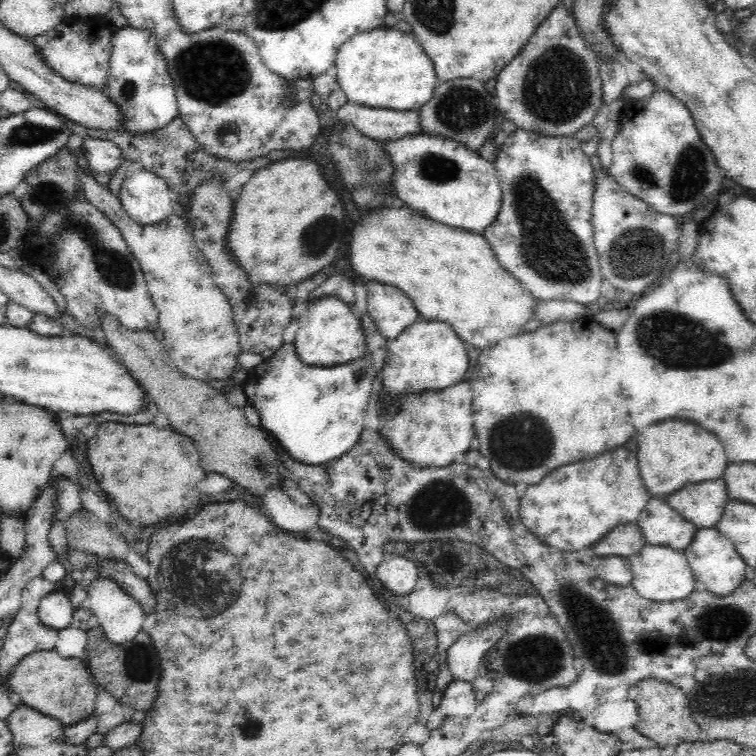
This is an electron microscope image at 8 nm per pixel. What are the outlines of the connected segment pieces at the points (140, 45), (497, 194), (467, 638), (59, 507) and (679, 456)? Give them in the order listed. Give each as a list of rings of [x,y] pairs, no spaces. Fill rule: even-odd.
[[[126,26],[114,33],[106,94],[121,110],[127,132],[157,132],[179,114],[177,94],[167,64],[151,31]]]
[[[412,135],[384,142],[393,162],[393,185],[398,198],[426,218],[471,233],[483,234],[501,209],[502,191],[495,165],[462,143],[449,138]]]
[[[504,621],[493,622],[488,628],[481,628],[473,635],[467,631],[452,644],[447,652],[447,666],[453,680],[472,682],[479,676],[479,664],[492,644],[496,644],[504,634]]]
[[[52,477],[46,486],[52,487],[56,491],[56,498],[52,500],[54,503],[54,520],[63,523],[76,513],[84,510],[80,488],[76,486],[76,482],[68,479],[68,477]]]
[[[666,420],[662,424],[646,428],[638,438],[638,462],[640,474],[650,494],[666,496],[683,486],[704,480],[723,478],[728,464],[722,444],[714,434],[702,426],[694,426],[680,420]]]

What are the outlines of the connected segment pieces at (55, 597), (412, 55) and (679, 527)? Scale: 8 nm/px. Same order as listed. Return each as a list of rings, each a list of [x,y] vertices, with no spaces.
[[[58,590],[41,598],[38,607],[38,616],[42,624],[62,630],[72,622],[73,604],[64,592]]]
[[[394,27],[356,33],[338,50],[337,81],[348,100],[375,109],[420,111],[438,86],[434,63],[411,34]]]
[[[649,500],[636,523],[646,545],[667,546],[680,553],[698,530],[662,500]]]

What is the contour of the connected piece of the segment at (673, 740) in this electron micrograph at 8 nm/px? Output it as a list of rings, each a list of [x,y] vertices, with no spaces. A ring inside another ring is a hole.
[[[644,679],[637,685],[637,695],[634,699],[638,707],[638,724],[635,729],[639,734],[654,741],[656,746],[664,749],[666,746],[675,748],[683,742],[698,742],[700,727],[692,718],[687,695],[671,683],[660,682],[656,679]]]

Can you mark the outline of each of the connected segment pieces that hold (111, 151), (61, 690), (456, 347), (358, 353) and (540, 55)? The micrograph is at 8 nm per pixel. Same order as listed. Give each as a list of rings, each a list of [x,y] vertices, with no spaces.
[[[86,137],[82,148],[93,173],[106,174],[111,178],[124,162],[121,148],[110,140]]]
[[[56,649],[38,651],[24,657],[13,670],[8,687],[18,692],[22,704],[55,718],[64,726],[76,724],[94,712],[96,690],[85,662],[77,658],[62,658]]]
[[[420,319],[405,328],[398,338],[388,341],[388,354],[381,374],[381,386],[388,397],[398,399],[420,390],[444,390],[466,380],[468,346],[449,324]]]
[[[322,297],[309,303],[307,310],[307,314],[299,318],[293,342],[302,363],[312,367],[333,367],[367,355],[361,321],[352,313],[351,305],[338,297]]]
[[[560,4],[549,14],[549,18],[538,27],[536,32],[530,37],[528,44],[524,47],[521,54],[518,54],[516,58],[506,65],[497,76],[495,93],[494,96],[498,98],[497,107],[502,116],[508,121],[514,122],[519,129],[526,130],[527,133],[538,133],[539,135],[546,135],[552,137],[575,137],[575,133],[579,130],[582,130],[585,126],[590,126],[593,124],[594,117],[600,108],[602,108],[603,102],[603,90],[602,90],[602,79],[599,73],[597,57],[595,56],[591,47],[588,46],[588,43],[585,41],[585,38],[579,31],[579,28],[575,24],[575,19],[573,15],[568,13],[564,9],[564,5]]]

